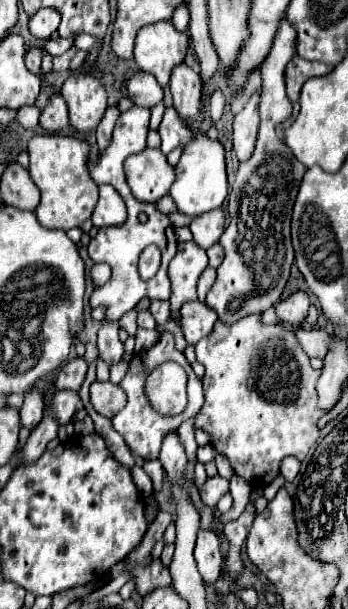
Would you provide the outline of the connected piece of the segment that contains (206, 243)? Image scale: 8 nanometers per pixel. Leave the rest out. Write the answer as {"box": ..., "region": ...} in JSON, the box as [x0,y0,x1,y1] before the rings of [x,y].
{"box":[190,209,224,249],"region":[[[214,209],[212,213],[206,213],[204,217],[196,217],[190,223],[190,231],[194,235],[194,243],[202,249],[212,247],[218,243],[222,231],[224,231],[224,213],[222,209]]]}

